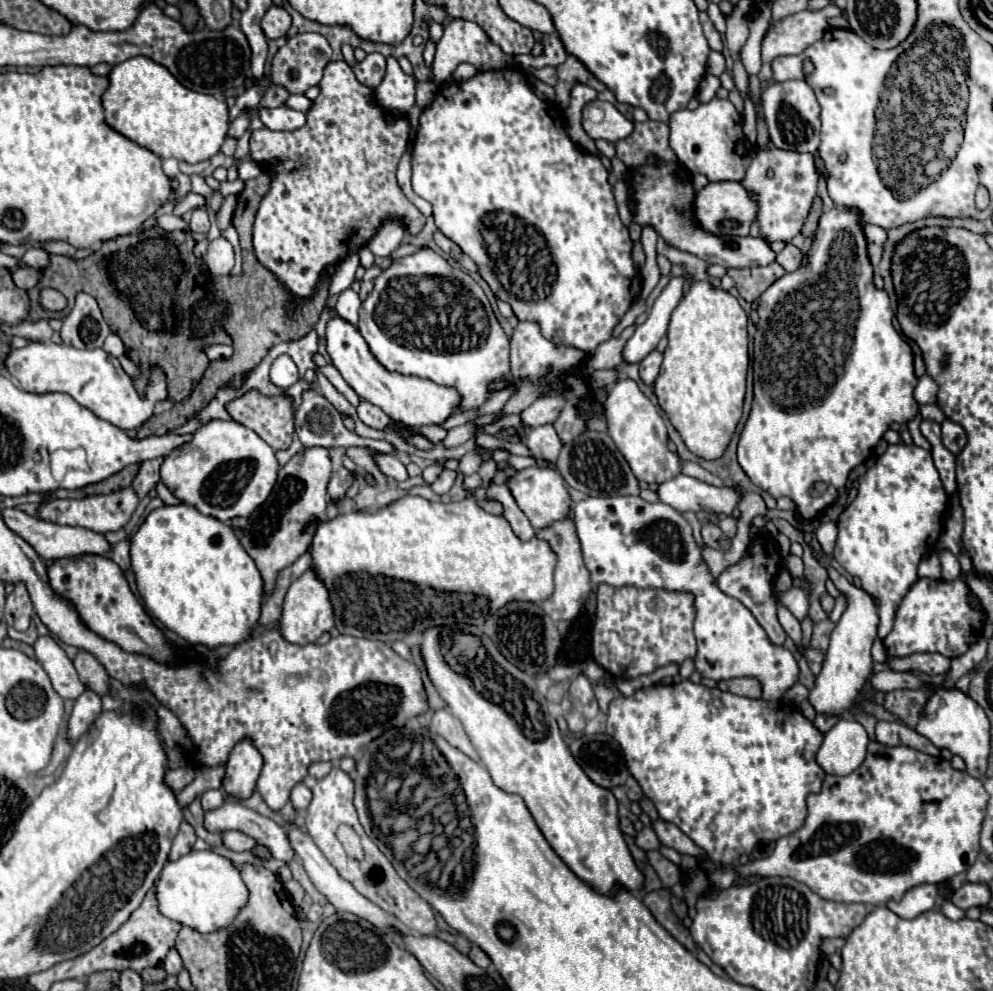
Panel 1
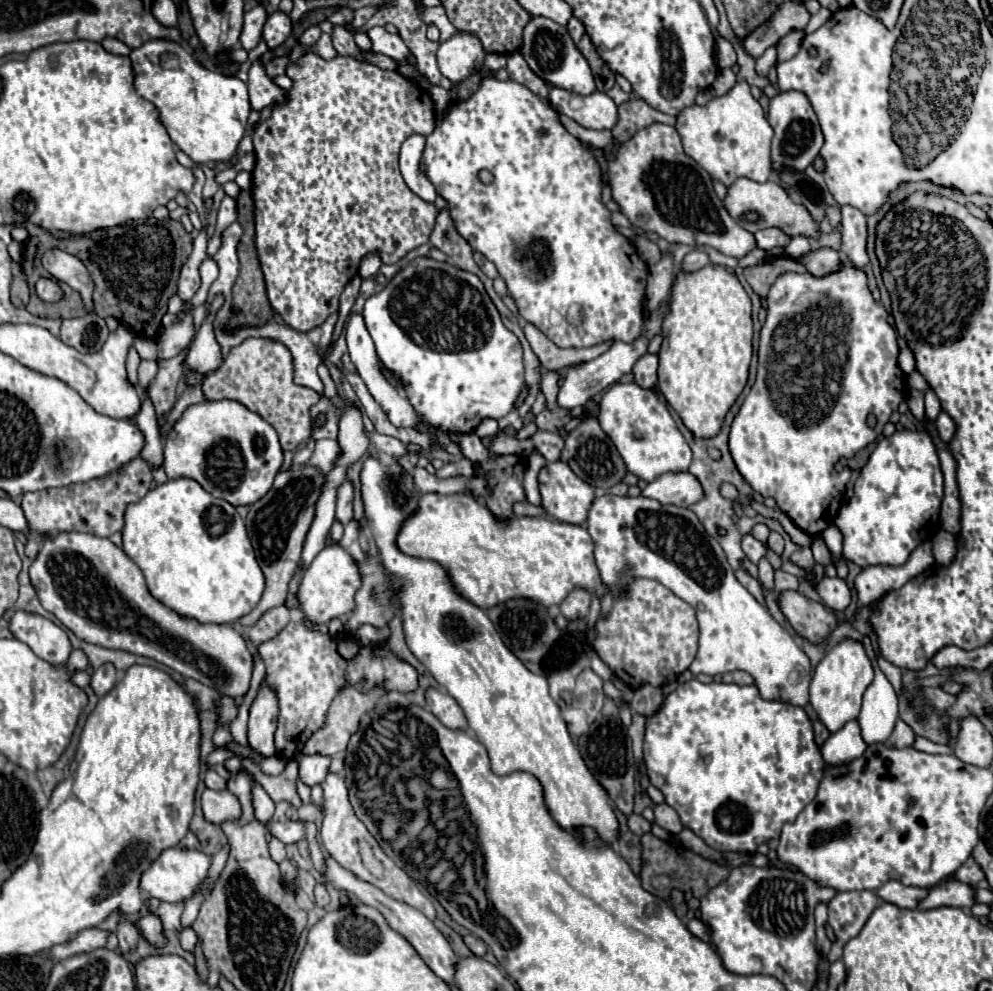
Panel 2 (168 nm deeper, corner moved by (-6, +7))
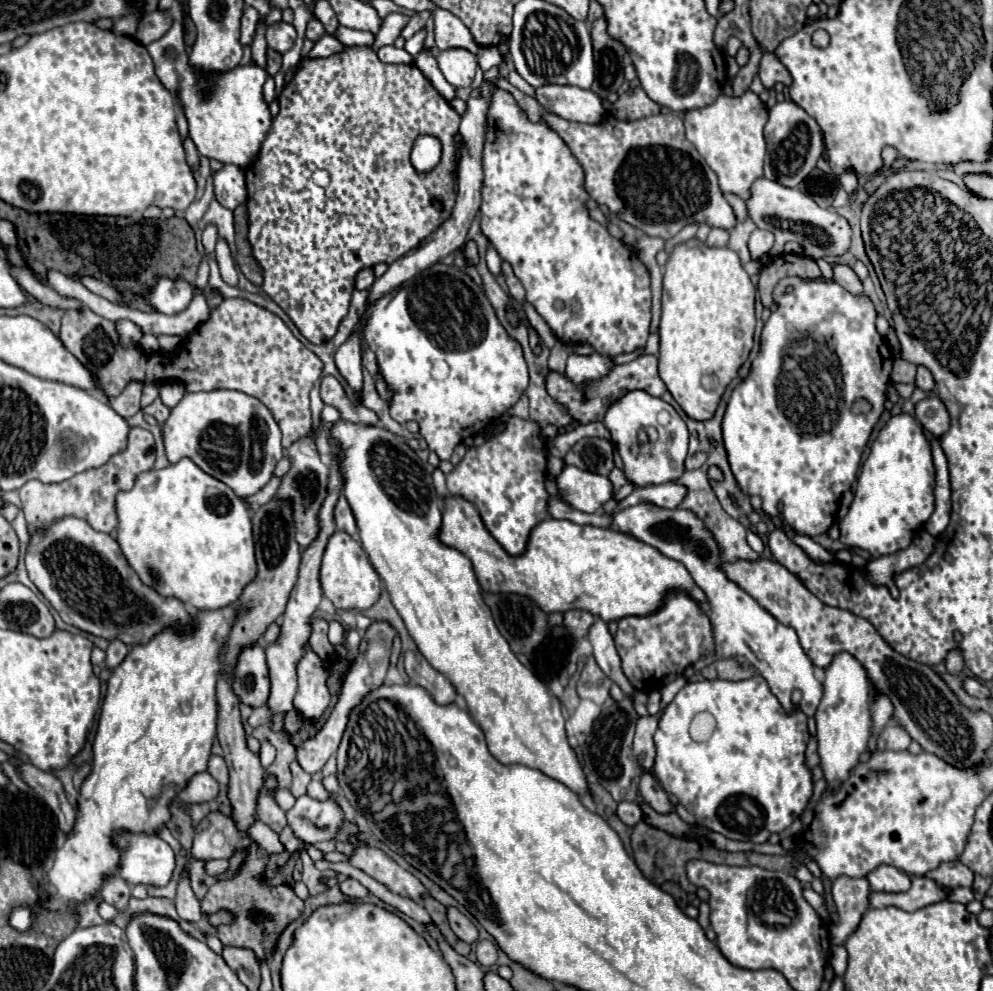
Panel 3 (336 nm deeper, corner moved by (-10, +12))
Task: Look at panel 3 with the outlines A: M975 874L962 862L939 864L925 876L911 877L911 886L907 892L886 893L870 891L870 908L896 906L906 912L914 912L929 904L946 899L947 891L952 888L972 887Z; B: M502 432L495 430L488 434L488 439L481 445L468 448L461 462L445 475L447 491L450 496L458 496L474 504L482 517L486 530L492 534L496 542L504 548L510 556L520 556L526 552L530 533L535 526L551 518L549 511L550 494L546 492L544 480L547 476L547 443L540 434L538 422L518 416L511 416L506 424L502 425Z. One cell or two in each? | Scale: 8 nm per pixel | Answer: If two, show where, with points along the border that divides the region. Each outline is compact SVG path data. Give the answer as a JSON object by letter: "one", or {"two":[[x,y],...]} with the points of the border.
{"A":{"two":[[924,876],[933,879],[947,890]]},"B":"one"}

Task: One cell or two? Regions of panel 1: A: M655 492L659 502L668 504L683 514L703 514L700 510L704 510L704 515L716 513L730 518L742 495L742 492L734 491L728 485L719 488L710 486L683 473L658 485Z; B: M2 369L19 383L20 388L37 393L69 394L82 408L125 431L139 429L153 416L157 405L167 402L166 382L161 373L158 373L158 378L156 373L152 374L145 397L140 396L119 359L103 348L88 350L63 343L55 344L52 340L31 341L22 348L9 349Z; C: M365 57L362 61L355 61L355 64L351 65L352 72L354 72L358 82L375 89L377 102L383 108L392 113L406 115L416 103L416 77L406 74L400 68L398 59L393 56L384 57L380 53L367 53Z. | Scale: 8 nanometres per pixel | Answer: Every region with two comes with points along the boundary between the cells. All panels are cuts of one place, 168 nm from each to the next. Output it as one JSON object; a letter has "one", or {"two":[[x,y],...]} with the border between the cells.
{"A":"one","B":"one","C":{"two":[[386,57],[385,73],[381,77],[379,84],[374,88]]}}

